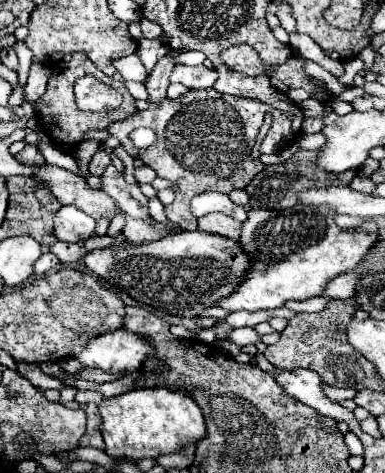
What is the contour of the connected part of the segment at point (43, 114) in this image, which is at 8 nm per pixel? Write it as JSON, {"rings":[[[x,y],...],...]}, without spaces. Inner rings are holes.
{"rings":[[[74,53],[72,59],[70,59],[68,69],[64,69],[64,71],[60,71],[58,75],[50,77],[46,93],[38,99],[38,119],[40,119],[40,125],[42,125],[42,129],[46,131],[46,135],[48,135],[56,145],[60,145],[66,153],[74,153],[76,145],[78,145],[80,139],[82,139],[82,133],[86,133],[88,129],[106,129],[112,121],[122,119],[122,117],[126,117],[126,115],[130,115],[130,113],[136,111],[136,105],[134,105],[132,99],[126,99],[124,105],[122,105],[122,109],[118,109],[118,111],[114,111],[114,113],[90,113],[90,111],[80,111],[78,105],[76,105],[76,101],[74,101],[74,91],[72,91],[72,87],[74,87],[74,81],[76,81],[78,77],[84,77],[84,75],[92,75],[92,77],[100,79],[102,83],[108,83],[108,85],[112,85],[112,87],[116,87],[116,89],[120,89],[120,87],[124,89],[124,83],[114,81],[112,77],[104,75],[98,67],[94,67],[94,63],[88,59],[86,53]]]}

